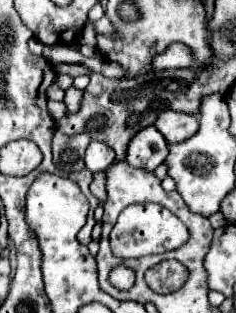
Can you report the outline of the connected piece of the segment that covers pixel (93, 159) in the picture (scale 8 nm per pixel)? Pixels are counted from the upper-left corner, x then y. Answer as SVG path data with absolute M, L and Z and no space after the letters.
M90 141L88 149L86 149L86 167L92 171L92 173L98 173L98 171L104 171L110 167L110 163L114 161L114 151L106 145L106 143L100 143L100 141Z

